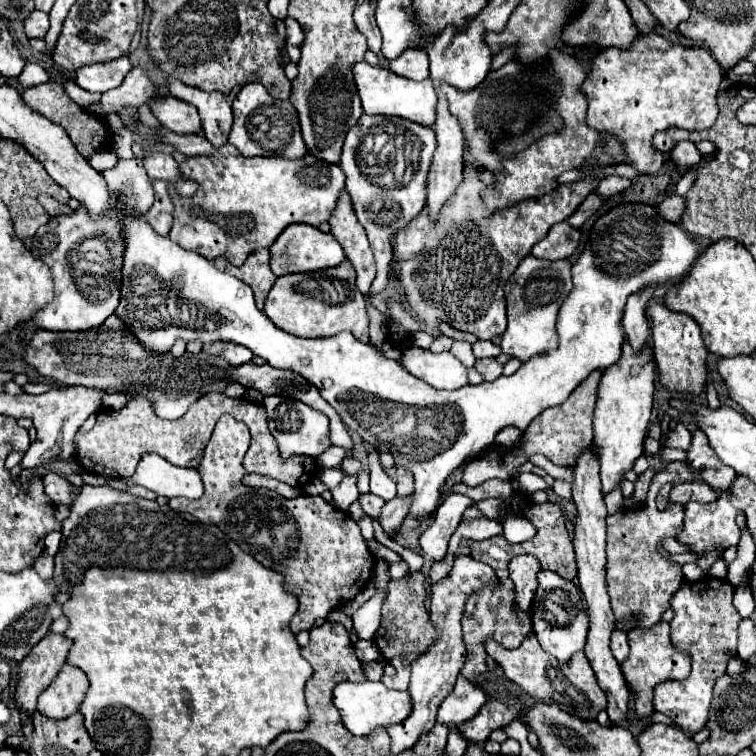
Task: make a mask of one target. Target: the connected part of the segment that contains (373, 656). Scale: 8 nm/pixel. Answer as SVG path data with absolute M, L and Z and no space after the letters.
M360 640L355 644L356 656L362 663L368 663L380 658L381 653L375 641Z

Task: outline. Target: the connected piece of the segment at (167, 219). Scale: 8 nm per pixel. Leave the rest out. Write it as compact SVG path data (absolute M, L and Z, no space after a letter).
M162 181L154 183L154 205L146 213L146 221L152 225L152 229L160 235L168 235L172 227L172 215L174 205L168 195L168 185L162 185Z

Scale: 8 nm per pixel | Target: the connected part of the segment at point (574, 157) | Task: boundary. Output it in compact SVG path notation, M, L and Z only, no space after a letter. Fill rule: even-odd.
M554 47L538 65L522 63L516 57L510 59L502 69L490 71L488 77L470 91L460 91L448 83L440 83L440 89L448 97L450 113L454 113L454 117L460 121L468 153L486 171L494 173L496 181L482 191L482 203L490 213L554 191L560 185L560 173L582 169L596 147L602 147L604 153L614 157L618 163L626 161L622 139L618 139L614 133L600 133L586 123L588 99L580 85L586 81L590 67L592 65L588 59L574 57ZM550 107L560 115L562 129L542 135L524 151L514 155L502 155L496 149L498 141L528 133L534 123L538 123L550 111Z

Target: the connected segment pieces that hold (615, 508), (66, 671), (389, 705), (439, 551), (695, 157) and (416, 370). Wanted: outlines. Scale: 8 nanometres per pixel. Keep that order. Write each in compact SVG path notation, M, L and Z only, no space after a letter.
M616 487L614 491L611 491L604 497L608 516L611 516L623 509L623 500L621 496L622 495L618 495L618 487Z
M64 665L56 679L38 697L38 711L46 717L62 719L80 709L82 699L88 691L88 677L72 665Z
M372 681L340 683L338 687L334 687L332 701L334 701L334 705L340 711L342 723L354 735L366 735L366 733L374 731L380 725L388 727L392 723L400 723L400 721L404 721L412 713L412 697L410 697L410 693L408 691L388 689L380 681L378 683L372 683Z
M458 493L446 495L438 511L434 513L432 525L426 527L426 531L420 535L420 547L426 555L430 555L436 561L440 561L446 555L448 541L456 531L464 509L470 507L472 503L474 501L466 495L458 495Z
M680 141L680 145L676 145L672 149L672 159L678 165L688 165L694 167L702 161L702 153L696 149L696 145L692 141Z
M416 345L402 349L400 363L408 373L436 389L460 389L468 385L468 369L448 351L430 353Z

